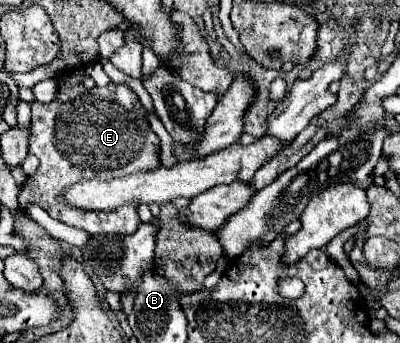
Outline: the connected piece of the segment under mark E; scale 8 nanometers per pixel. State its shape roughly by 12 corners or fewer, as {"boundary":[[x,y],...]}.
{"boundary":[[62,85],[32,103],[40,167],[20,205],[90,235],[130,235],[138,205],[70,209],[66,185],[158,169],[160,139],[128,85]]}

